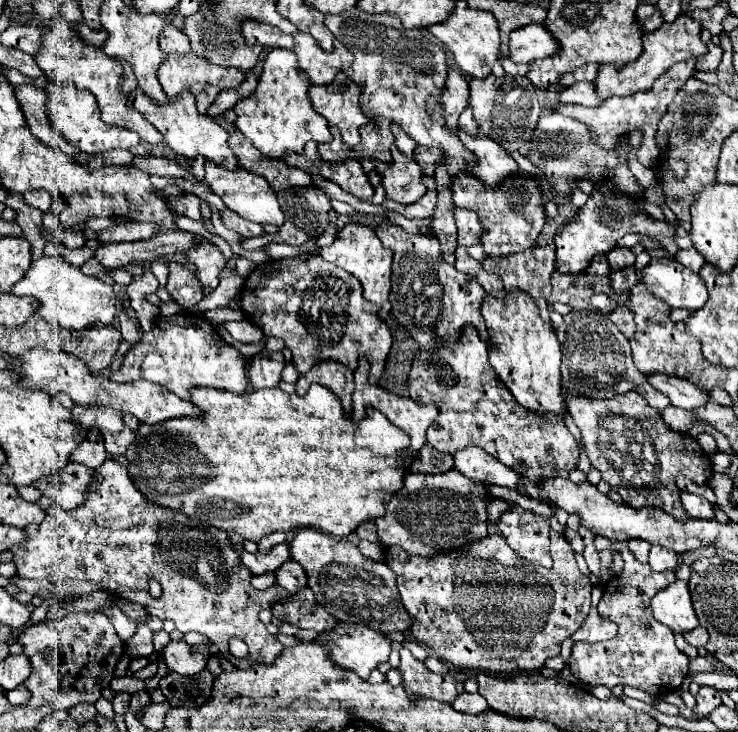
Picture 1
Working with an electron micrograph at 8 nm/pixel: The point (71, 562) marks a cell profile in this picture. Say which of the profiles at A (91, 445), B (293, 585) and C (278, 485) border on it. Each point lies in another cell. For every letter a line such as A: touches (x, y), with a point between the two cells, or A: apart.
A: touches (101, 464)
B: touches (283, 588)
C: touches (174, 509)

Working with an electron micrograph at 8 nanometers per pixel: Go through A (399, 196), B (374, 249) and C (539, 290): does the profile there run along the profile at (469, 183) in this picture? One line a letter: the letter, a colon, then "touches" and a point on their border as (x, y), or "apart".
A: apart
B: apart
C: touches (512, 253)

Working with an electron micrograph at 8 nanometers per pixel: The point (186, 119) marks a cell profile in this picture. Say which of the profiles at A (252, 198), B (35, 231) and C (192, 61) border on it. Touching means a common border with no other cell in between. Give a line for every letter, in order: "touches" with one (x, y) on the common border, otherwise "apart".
A: touches (223, 166)
B: apart
C: touches (179, 94)

